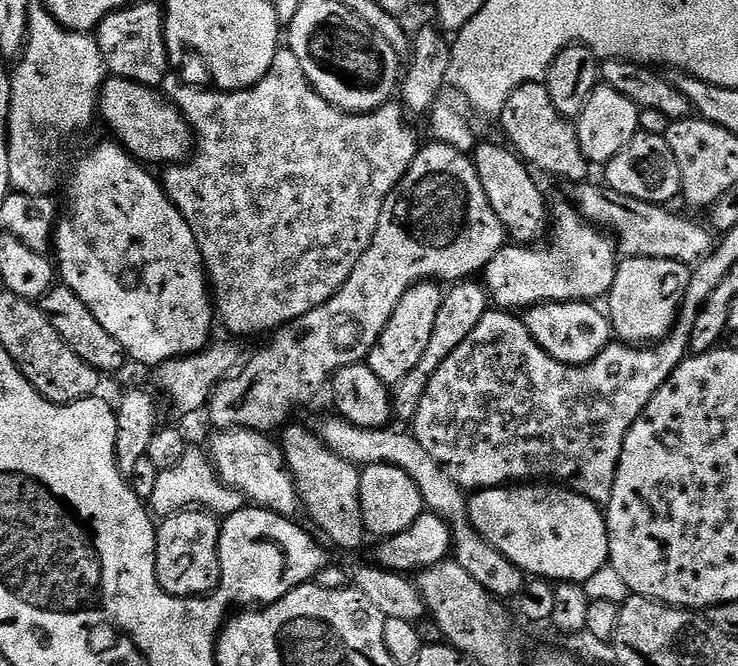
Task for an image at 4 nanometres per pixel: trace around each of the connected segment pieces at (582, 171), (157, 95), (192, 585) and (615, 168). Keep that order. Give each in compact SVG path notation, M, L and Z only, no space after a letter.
M547 83L518 86L518 90L510 94L506 106L500 112L498 123L509 140L507 143L511 151L537 173L545 172L548 176L558 176L562 180L572 180L571 182L589 179L590 165L586 154L582 154L575 123L569 117L558 114Z
M109 75L100 89L98 116L116 135L115 143L145 166L183 164L194 151L191 126L163 91Z
M185 510L165 516L156 529L156 577L171 596L203 598L220 584L221 521L207 510Z
M642 130L628 143L622 151L608 160L604 166L606 171L605 185L626 197L648 201L651 204L667 205L681 193L681 168L677 156L670 150L669 144L659 133L648 134Z

